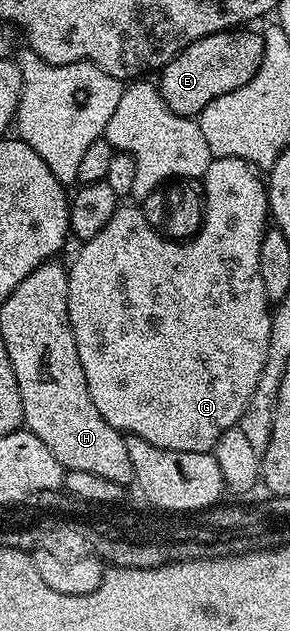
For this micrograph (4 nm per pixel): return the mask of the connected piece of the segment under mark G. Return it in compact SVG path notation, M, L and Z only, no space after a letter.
M239 158L212 159L207 167L207 175L202 177L203 192L207 196L207 212L203 215L203 226L194 237L186 242L169 240L155 231L150 220L145 218L143 208L127 208L121 206L109 218L105 230L82 245L83 248L75 256L75 261L67 268L67 313L73 330L73 338L77 342L77 358L81 358L81 370L85 370L85 382L89 390L89 398L93 398L93 406L97 406L101 418L109 422L118 432L130 434L137 438L145 438L145 442L153 442L153 446L161 446L165 450L181 450L182 452L211 452L226 431L236 427L239 419L249 405L249 398L260 381L261 370L264 369L268 353L272 305L267 298L265 286L261 286L261 238L269 227L269 209L267 199L262 196L259 184L253 176L256 169Z

